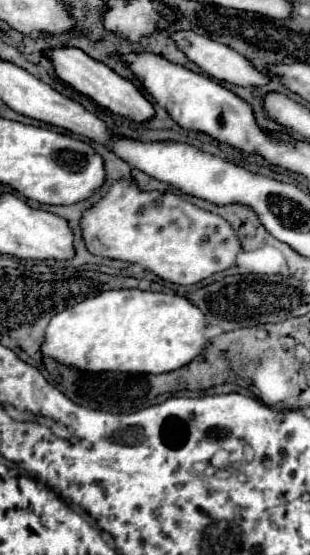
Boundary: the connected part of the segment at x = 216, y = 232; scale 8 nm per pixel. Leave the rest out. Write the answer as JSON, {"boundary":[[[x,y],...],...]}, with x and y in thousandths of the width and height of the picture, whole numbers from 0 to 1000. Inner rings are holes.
{"boundary":[[[384,321],[345,350],[261,389],[261,425],[294,458],[429,472],[558,512],[629,512],[758,479],[777,436],[700,386],[635,375],[558,346],[455,342],[442,328]]]}

